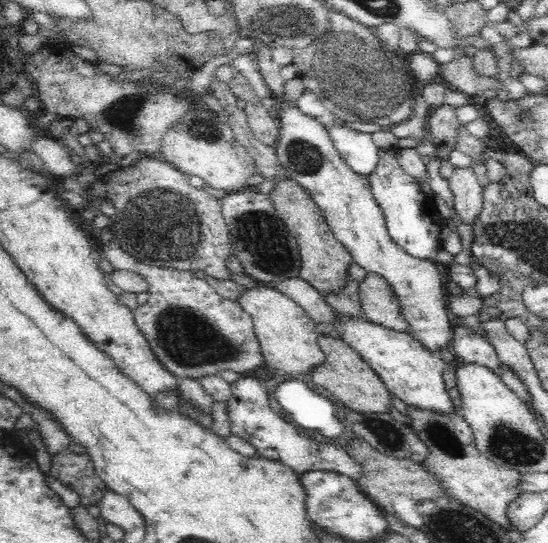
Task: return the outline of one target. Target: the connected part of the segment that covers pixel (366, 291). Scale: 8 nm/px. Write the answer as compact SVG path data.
M374 273L365 275L359 284L360 307L363 317L375 324L390 327L391 330L403 332L406 322L402 320L397 297L393 295L391 285Z

